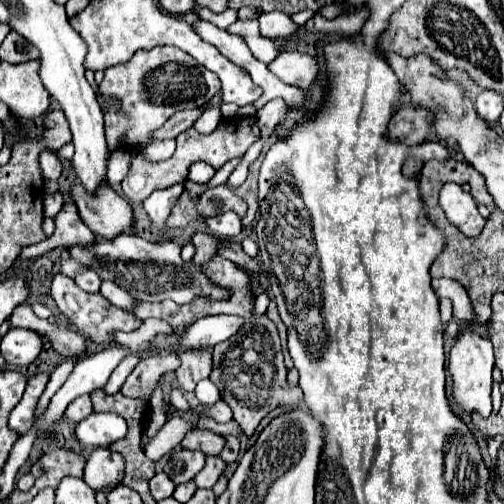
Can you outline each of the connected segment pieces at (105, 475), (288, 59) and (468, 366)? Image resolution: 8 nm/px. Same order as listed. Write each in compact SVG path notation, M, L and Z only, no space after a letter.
M99 447L87 459L83 481L93 491L113 489L123 481L123 473L125 473L123 455L117 455L115 451L109 451L107 447Z
M283 51L269 63L269 71L287 85L309 89L317 77L317 61L299 51Z
M463 325L451 353L449 353L449 369L453 377L453 397L455 401L469 413L479 411L483 417L491 415L491 369L493 369L493 345L489 339L479 335L473 325Z

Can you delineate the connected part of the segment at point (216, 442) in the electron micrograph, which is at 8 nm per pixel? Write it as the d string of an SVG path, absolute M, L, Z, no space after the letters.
M193 429L185 435L185 439L181 441L181 447L191 449L191 451L201 451L205 455L219 455L221 449L225 447L225 437L213 431Z

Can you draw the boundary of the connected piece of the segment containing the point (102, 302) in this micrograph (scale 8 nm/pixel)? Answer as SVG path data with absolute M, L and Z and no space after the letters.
M57 273L53 279L53 287L51 293L55 295L55 303L57 307L93 341L93 343L103 343L103 345L111 345L113 343L113 331L133 331L139 327L139 319L115 305L111 305L101 293L87 293L81 287L75 285L73 279L69 279L63 273Z

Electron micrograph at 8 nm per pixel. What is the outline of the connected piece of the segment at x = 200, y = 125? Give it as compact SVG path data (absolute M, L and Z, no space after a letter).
M211 107L211 109L205 109L205 113L195 121L195 129L201 131L201 133L213 133L219 123L221 123L223 115L221 115L221 109L219 107Z

